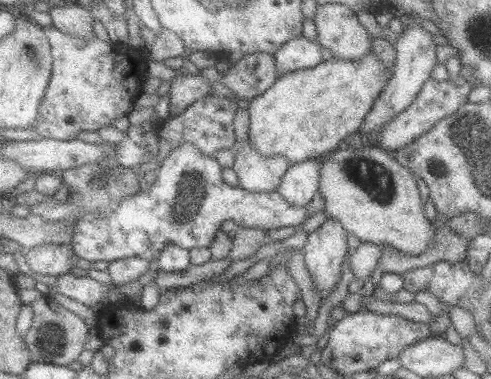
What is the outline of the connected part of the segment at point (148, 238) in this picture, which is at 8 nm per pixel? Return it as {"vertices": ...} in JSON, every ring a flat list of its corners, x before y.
{"vertices":[[191,142,182,143,178,148,171,149,170,154,159,166,157,178,148,190,140,191,133,197,126,197,111,215,85,213,77,221,72,246,79,258,93,261,117,261,124,257,140,257,143,259,159,259,166,245,175,244,193,248,213,247,215,237,221,225,227,220,236,221,242,228,256,227,267,231,279,227,299,226,307,217,306,207,295,207,278,191,250,192,241,186,233,187,225,181,224,169,215,156,204,154]]}

